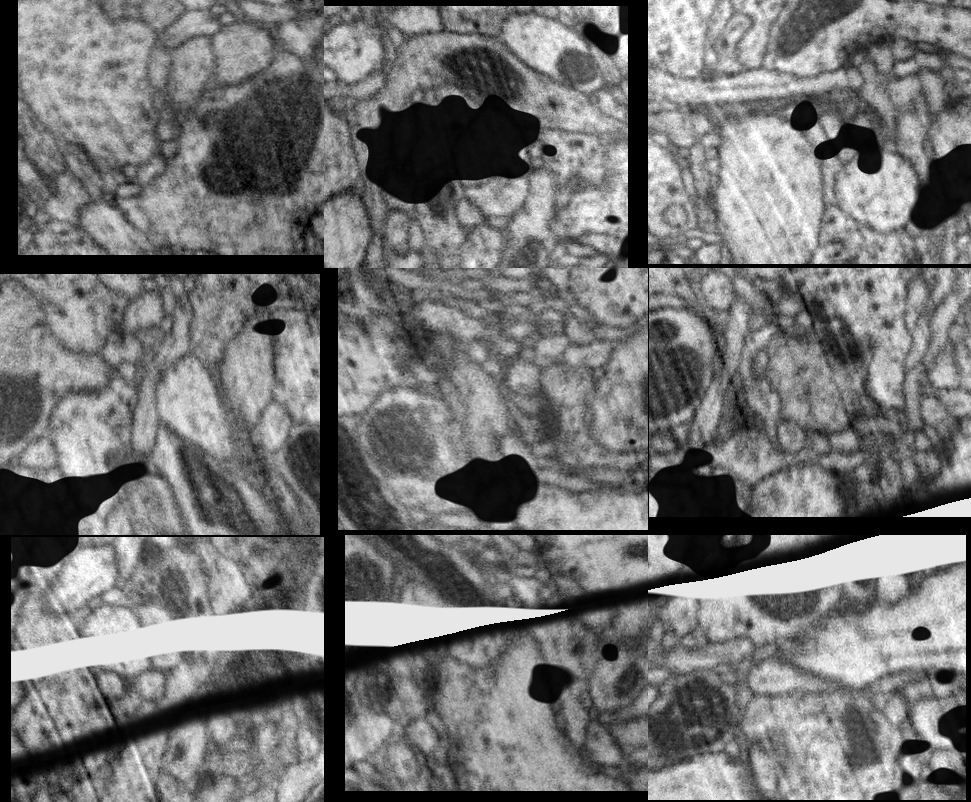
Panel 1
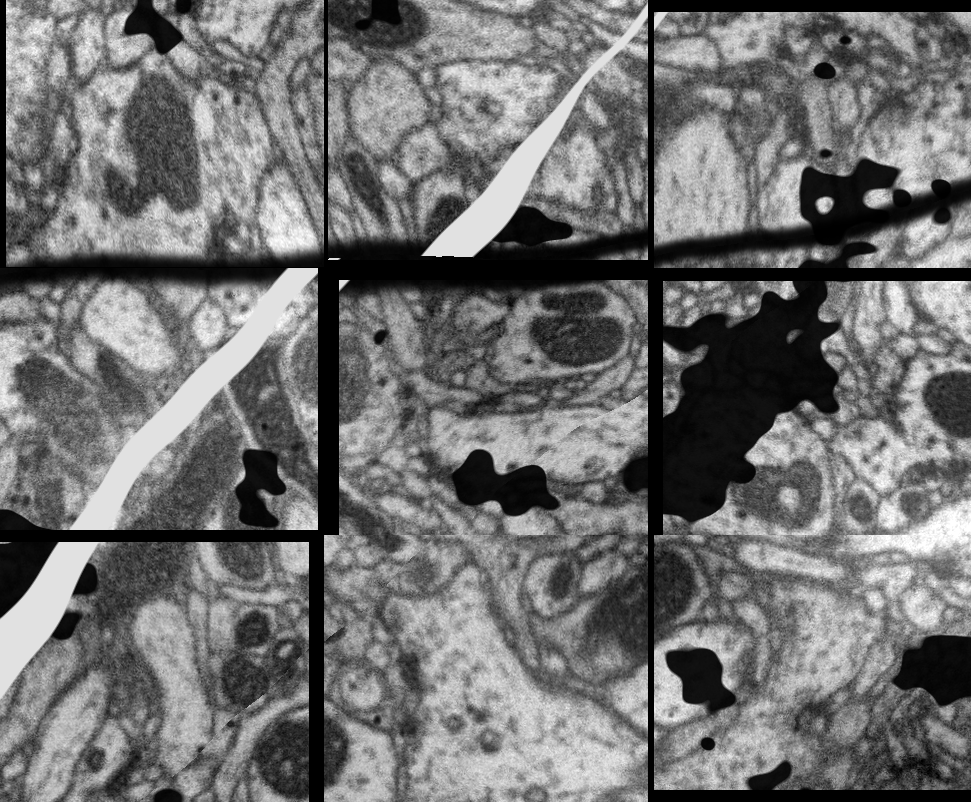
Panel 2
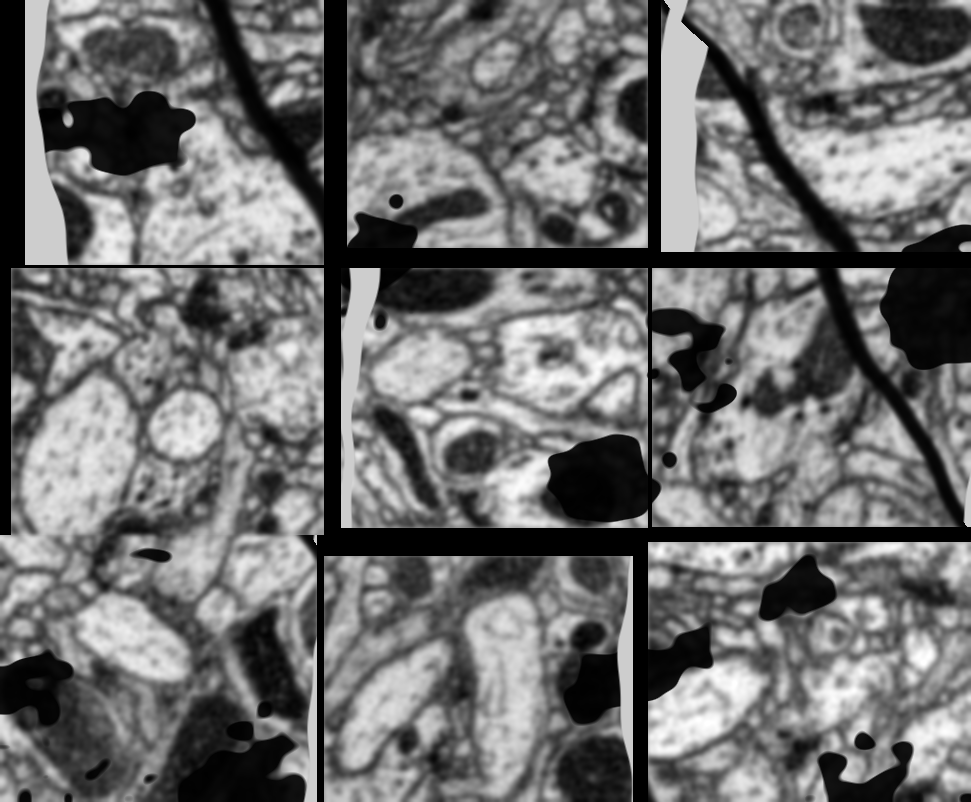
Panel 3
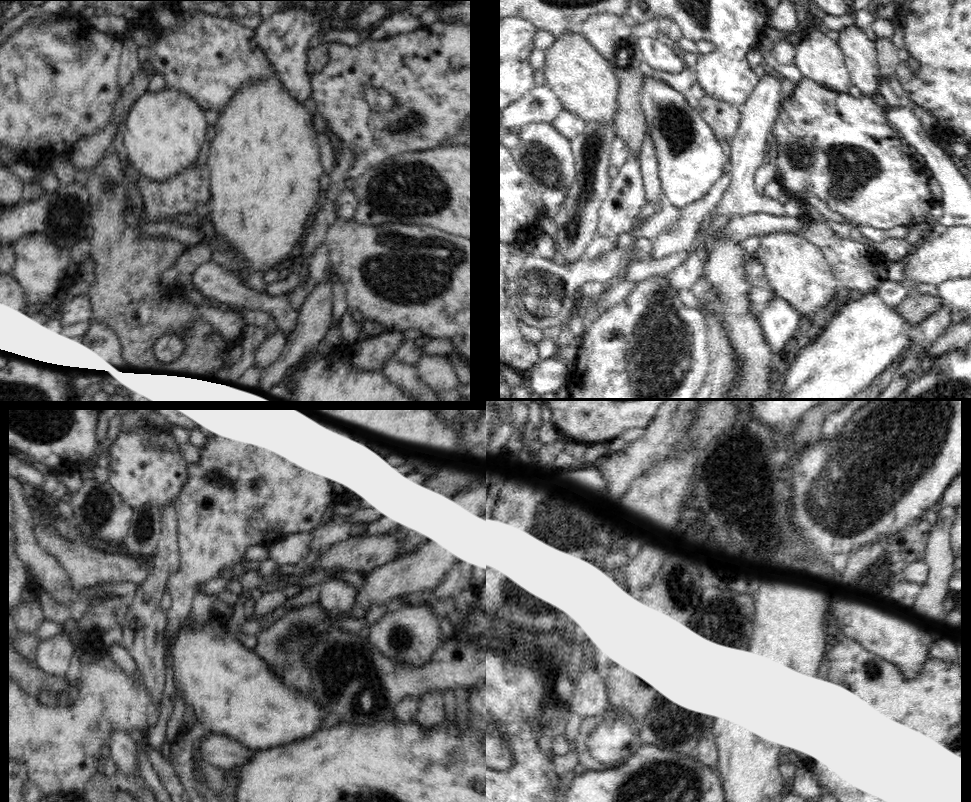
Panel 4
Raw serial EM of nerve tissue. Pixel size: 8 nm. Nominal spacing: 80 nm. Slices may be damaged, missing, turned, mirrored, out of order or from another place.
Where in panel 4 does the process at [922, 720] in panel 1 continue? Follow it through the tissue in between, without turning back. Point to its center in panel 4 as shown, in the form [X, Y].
[54, 657]

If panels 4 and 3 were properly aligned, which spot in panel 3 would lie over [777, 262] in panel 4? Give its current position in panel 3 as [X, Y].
[219, 537]

